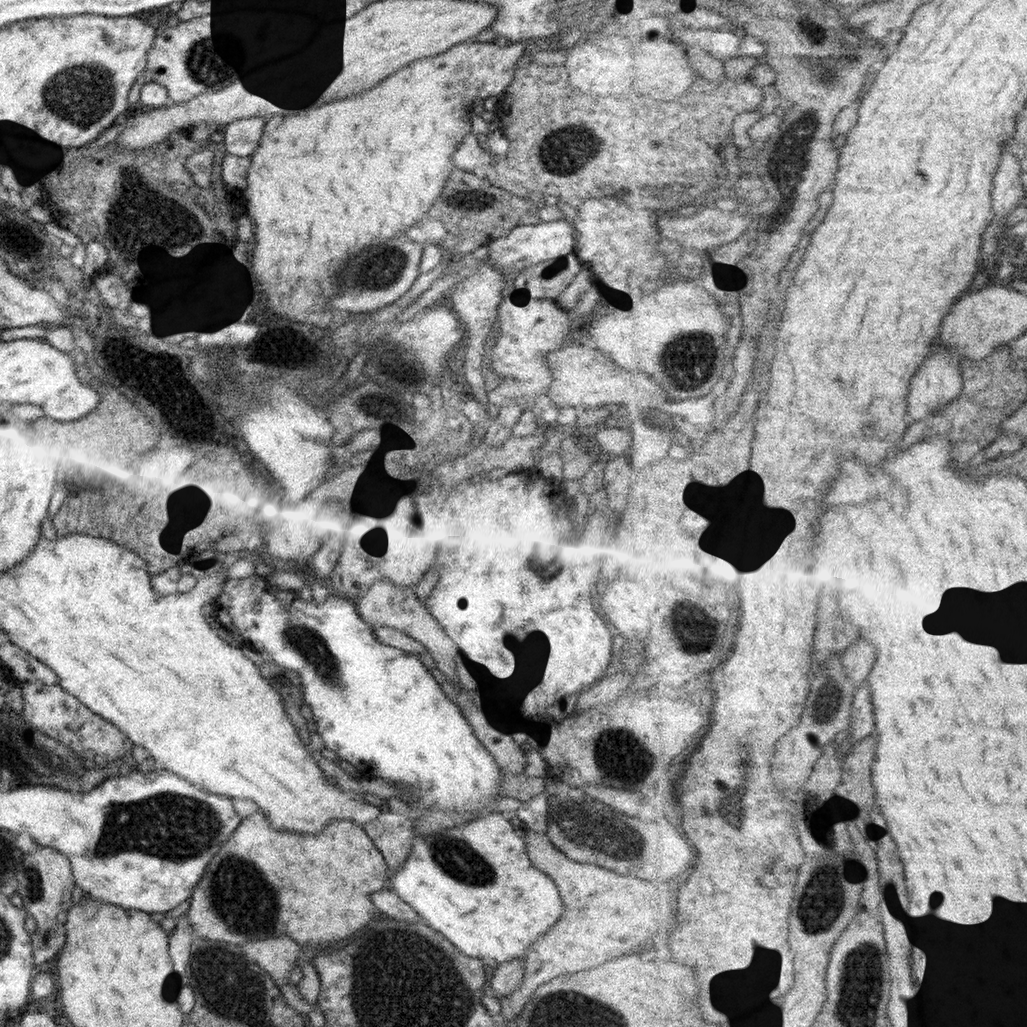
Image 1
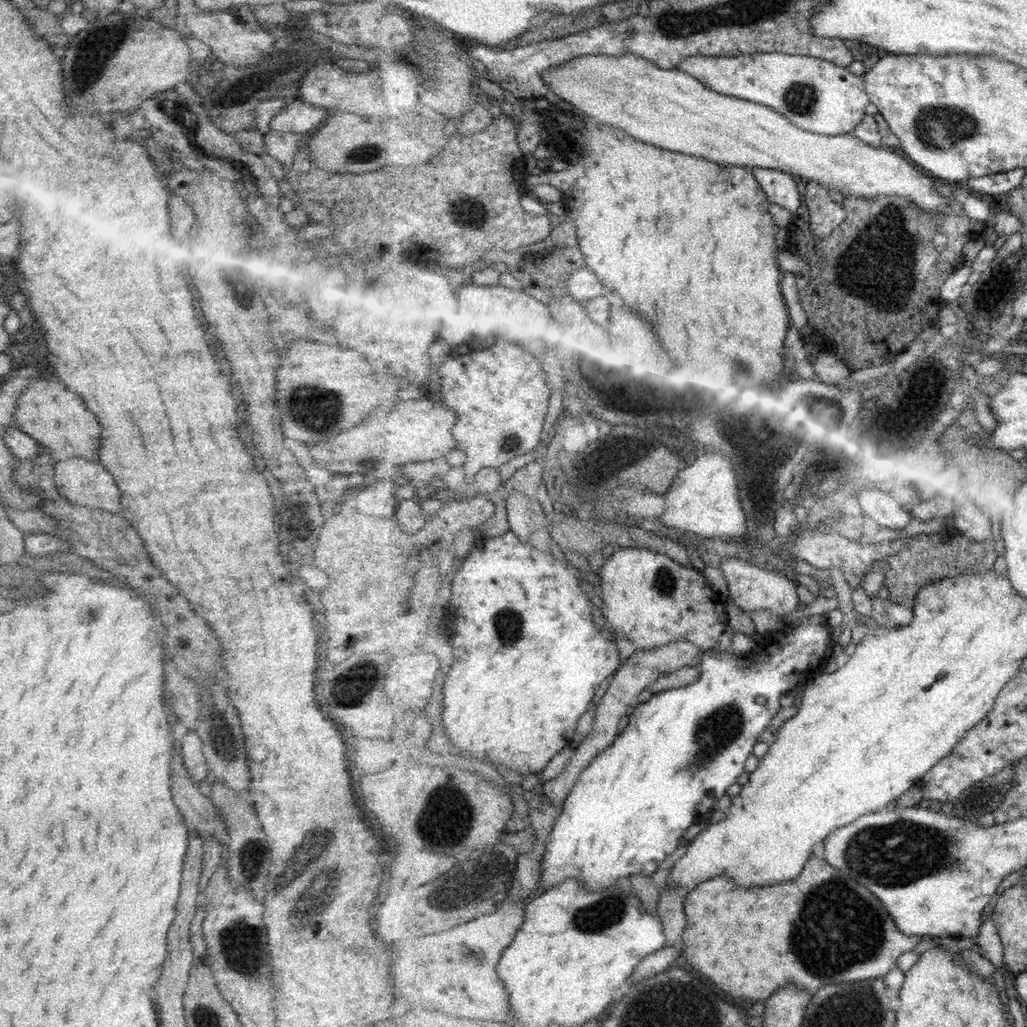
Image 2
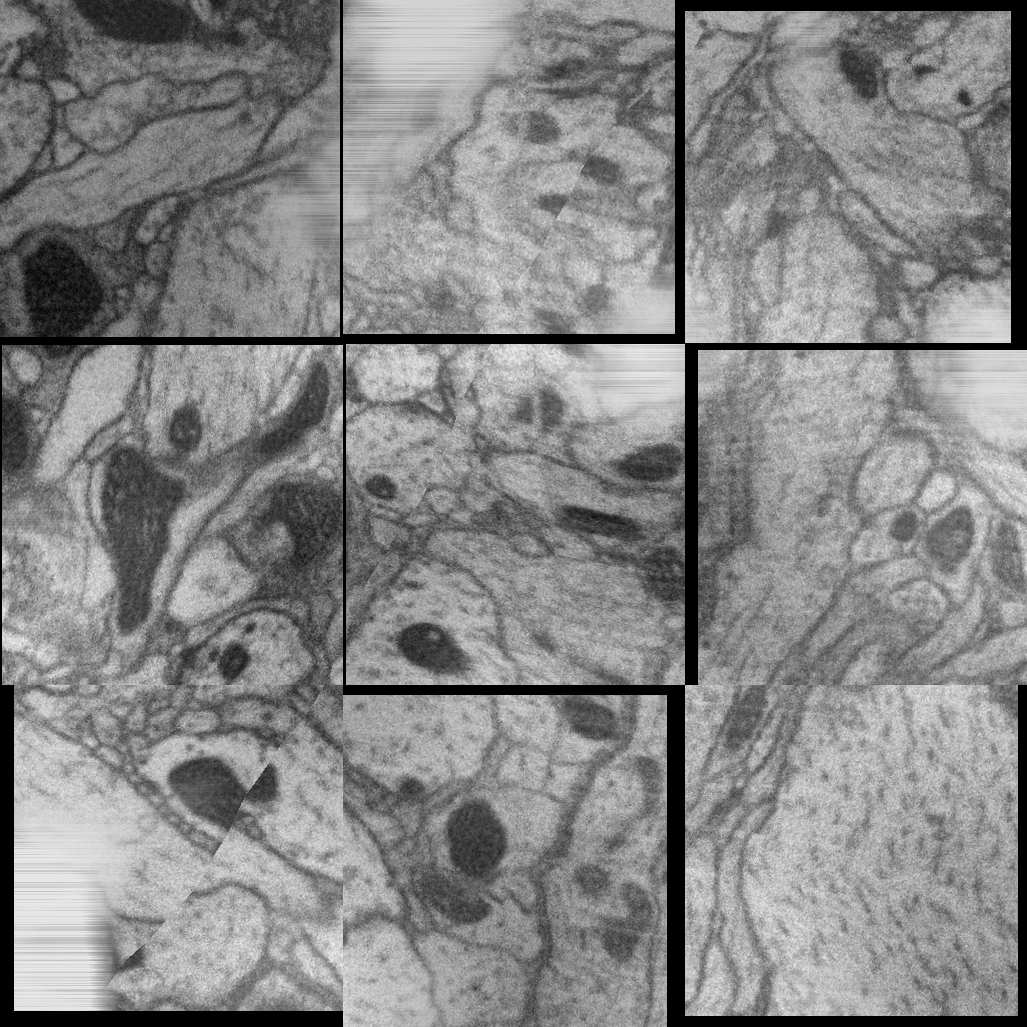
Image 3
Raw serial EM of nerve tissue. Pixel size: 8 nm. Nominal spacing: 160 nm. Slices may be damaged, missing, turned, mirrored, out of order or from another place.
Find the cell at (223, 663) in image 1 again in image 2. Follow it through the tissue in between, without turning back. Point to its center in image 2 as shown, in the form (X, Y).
(906, 697)

